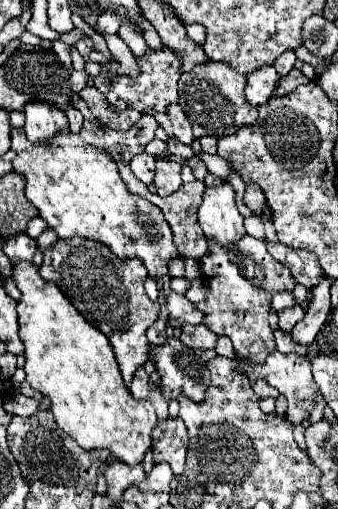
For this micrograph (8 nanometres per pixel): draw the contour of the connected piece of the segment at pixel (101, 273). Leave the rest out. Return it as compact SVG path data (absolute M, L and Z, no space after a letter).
M87 237L57 239L43 251L41 277L55 281L75 309L81 311L81 315L111 341L123 381L129 389L135 371L149 361L149 343L145 331L159 317L159 301L151 301L143 287L147 269L141 259L121 259L103 243Z

